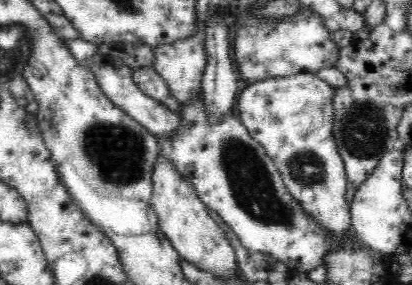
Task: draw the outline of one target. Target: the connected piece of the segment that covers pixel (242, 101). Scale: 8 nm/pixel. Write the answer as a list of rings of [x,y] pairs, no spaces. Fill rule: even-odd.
[[[316,76],[283,77],[248,85],[239,94],[239,119],[280,171],[295,199],[335,233],[349,230],[350,209],[345,202],[346,178],[333,130],[336,128],[335,91]]]

